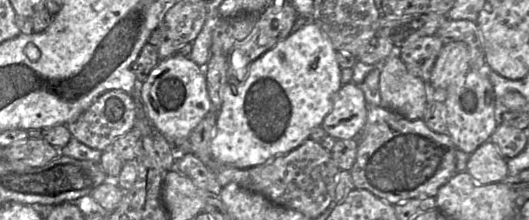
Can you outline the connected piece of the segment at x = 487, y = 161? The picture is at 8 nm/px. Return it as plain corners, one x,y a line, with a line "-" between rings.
488,140
470,154
466,170
483,185
502,182
508,176
507,159
497,146

